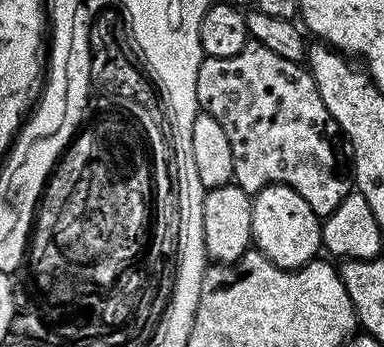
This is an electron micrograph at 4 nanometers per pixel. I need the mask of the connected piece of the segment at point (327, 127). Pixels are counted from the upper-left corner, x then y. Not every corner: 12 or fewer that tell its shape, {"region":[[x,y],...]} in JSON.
{"region":[[254,42],[204,56],[197,102],[233,180],[326,218],[353,191],[345,137],[303,64]]}

